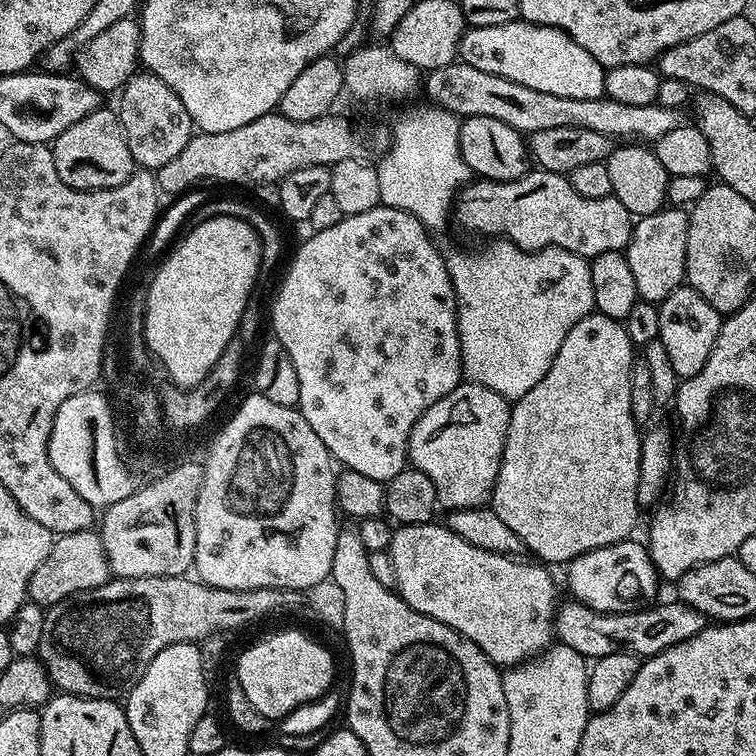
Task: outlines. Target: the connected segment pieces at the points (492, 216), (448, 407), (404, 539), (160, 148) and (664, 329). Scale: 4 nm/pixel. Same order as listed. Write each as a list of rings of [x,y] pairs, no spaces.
[[[529,170],[526,175],[517,180],[482,180],[473,179],[460,189],[454,201],[454,220],[461,224],[468,232],[489,232],[492,238],[507,238],[512,243],[517,244],[524,252],[537,252],[543,248],[561,248],[562,250],[570,250],[576,252],[579,256],[591,258],[598,254],[606,254],[607,252],[624,252],[627,249],[630,238],[632,237],[632,226],[634,217],[626,210],[626,206],[622,206],[622,202],[618,202],[616,196],[607,196],[606,198],[582,198],[582,194],[578,194],[578,190],[574,190],[574,186],[570,186],[567,175],[558,172],[545,172],[543,170]]]
[[[461,382],[457,388],[450,390],[450,394],[446,394],[446,398],[434,402],[434,406],[430,406],[430,410],[426,410],[418,422],[414,422],[414,430],[408,439],[411,467],[422,470],[422,474],[434,482],[436,499],[443,507],[445,504],[445,509],[478,508],[489,503],[502,462],[511,413],[510,401],[502,398],[502,394],[494,394],[494,390],[481,384]]]
[[[440,522],[399,525],[393,531],[392,541],[390,542],[387,553],[390,562],[394,562],[395,591],[400,597],[414,610],[418,610],[422,614],[426,614],[430,618],[434,618],[438,622],[450,626],[460,636],[465,636],[466,639],[474,641],[478,646],[478,650],[482,650],[482,654],[486,654],[486,658],[490,658],[493,664],[497,666],[523,664],[525,660],[530,660],[532,657],[540,655],[545,648],[553,643],[558,599],[556,600],[556,584],[552,581],[551,574],[548,573],[551,571],[543,563],[533,562],[531,559],[528,559],[529,561],[520,560],[524,558],[506,556],[502,552],[491,552],[490,550],[482,550],[478,546],[470,546],[470,542],[466,542],[466,538],[458,538],[458,534],[454,534]]]
[[[137,71],[124,83],[118,99],[118,115],[124,127],[126,142],[130,146],[133,161],[141,169],[155,170],[166,166],[166,162],[175,158],[186,147],[186,142],[190,142],[194,125],[186,106],[182,106],[182,98],[178,98],[178,94],[174,94],[174,90],[170,90],[170,86],[166,86],[166,82],[162,82],[162,78],[153,72]]]
[[[681,286],[676,288],[666,299],[660,301],[660,341],[666,346],[666,354],[674,365],[674,374],[687,378],[698,374],[702,366],[706,366],[706,358],[710,358],[710,350],[714,350],[714,342],[718,342],[718,334],[722,323],[722,313],[714,310],[702,294],[693,288]]]

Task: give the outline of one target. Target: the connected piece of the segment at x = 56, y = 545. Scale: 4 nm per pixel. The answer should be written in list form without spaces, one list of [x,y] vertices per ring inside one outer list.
[[[99,531],[71,532],[65,536],[57,535],[52,541],[50,554],[46,554],[42,566],[30,574],[28,600],[40,604],[45,610],[52,605],[71,600],[80,592],[107,584],[110,579],[108,559],[104,544],[100,541]]]

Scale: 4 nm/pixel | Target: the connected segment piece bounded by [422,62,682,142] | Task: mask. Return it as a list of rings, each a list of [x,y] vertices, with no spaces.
[[[453,62],[442,66],[441,68],[431,69],[427,73],[426,79],[423,81],[422,88],[428,91],[428,96],[433,105],[437,108],[445,108],[448,112],[453,112],[455,116],[481,116],[482,118],[498,118],[498,122],[506,122],[506,126],[514,126],[514,130],[523,132],[525,134],[531,134],[538,130],[551,130],[557,126],[578,126],[582,130],[598,130],[598,134],[606,134],[613,138],[619,138],[621,141],[636,141],[636,142],[654,142],[658,138],[662,138],[662,134],[666,134],[666,130],[674,130],[682,122],[682,116],[675,108],[667,108],[661,104],[651,104],[650,106],[622,106],[622,102],[614,102],[607,98],[599,100],[598,98],[558,98],[558,94],[542,94],[542,90],[530,90],[530,86],[518,86],[518,82],[510,82],[510,78],[498,78],[498,74],[486,74],[483,70],[474,70],[474,66],[465,64],[463,62]]]

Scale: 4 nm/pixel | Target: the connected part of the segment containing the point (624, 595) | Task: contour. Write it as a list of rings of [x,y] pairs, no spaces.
[[[629,538],[610,546],[602,546],[598,550],[590,550],[578,558],[569,560],[566,571],[568,571],[568,588],[572,591],[569,593],[586,606],[599,612],[637,612],[640,608],[649,607],[657,599],[657,570],[652,565],[652,559],[648,557],[647,547],[641,541],[639,544],[636,538]]]

